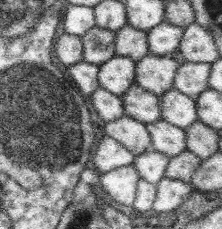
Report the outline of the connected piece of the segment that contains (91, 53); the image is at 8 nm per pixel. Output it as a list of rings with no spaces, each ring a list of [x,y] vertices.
[[[95,25],[82,36],[83,61],[103,64],[115,56],[116,33]]]

